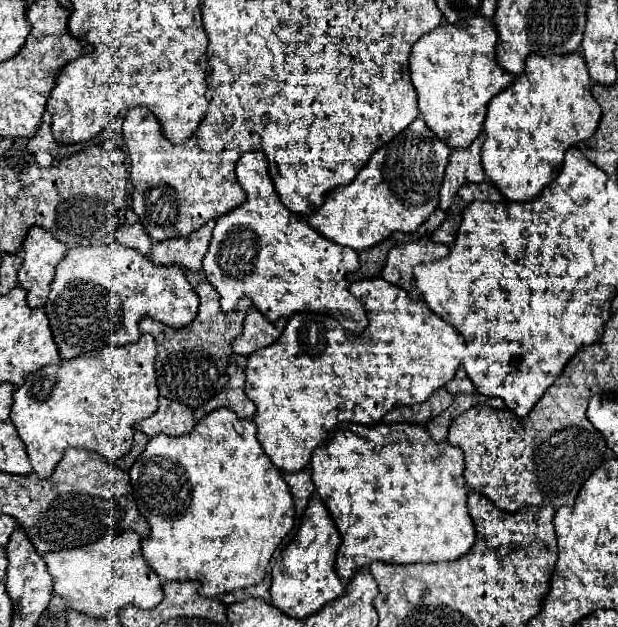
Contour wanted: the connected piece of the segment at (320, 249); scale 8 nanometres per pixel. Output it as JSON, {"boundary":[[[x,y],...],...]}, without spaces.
{"boundary":[[[243,154],[237,162],[237,180],[247,200],[215,220],[213,240],[203,258],[203,272],[221,296],[221,312],[233,312],[239,298],[249,296],[269,322],[297,312],[321,312],[331,314],[351,334],[363,334],[369,320],[363,304],[347,290],[345,278],[359,270],[357,252],[329,242],[281,204],[267,172],[265,154]]]}

